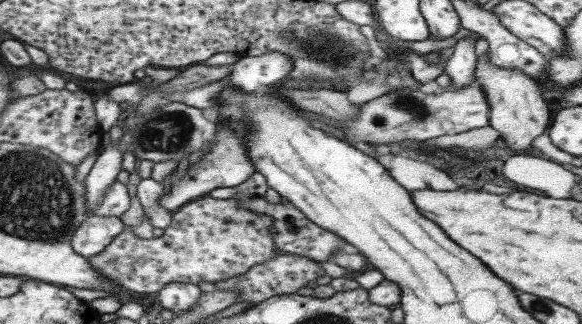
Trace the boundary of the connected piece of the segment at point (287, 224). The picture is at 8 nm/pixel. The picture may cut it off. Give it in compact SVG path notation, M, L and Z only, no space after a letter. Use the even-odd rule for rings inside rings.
M234 194L231 198L236 200L238 207L244 207L244 209L248 209L252 213L272 218L269 232L279 253L294 254L295 256L310 258L315 262L322 262L328 261L334 252L341 251L342 247L346 247L342 238L318 227L291 204L287 204L286 206L280 203L272 205L267 203L263 196L244 196L244 194Z

